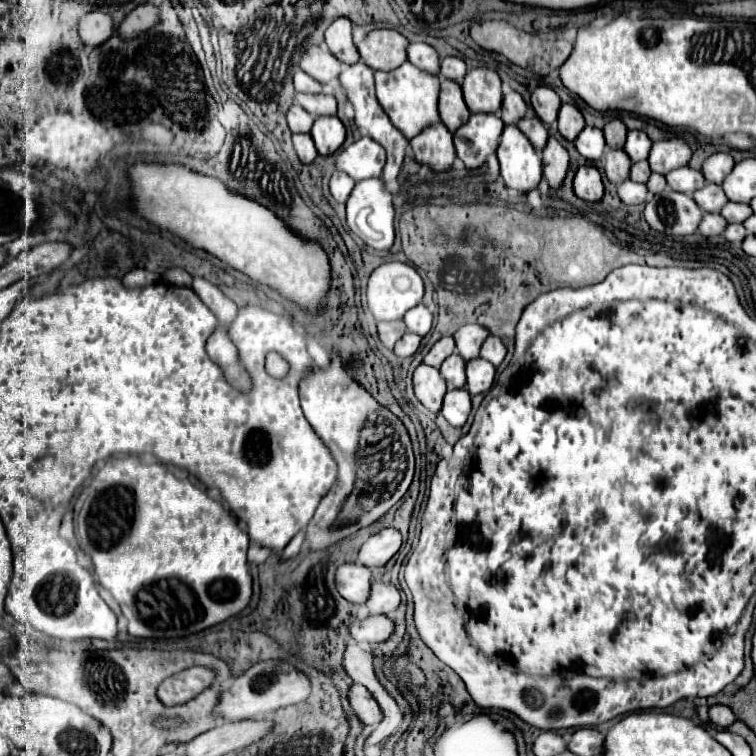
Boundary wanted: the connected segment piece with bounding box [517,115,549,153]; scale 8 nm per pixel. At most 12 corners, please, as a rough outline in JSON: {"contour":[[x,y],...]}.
{"contour":[[525,115],[517,127],[541,153],[547,127],[537,115]]}

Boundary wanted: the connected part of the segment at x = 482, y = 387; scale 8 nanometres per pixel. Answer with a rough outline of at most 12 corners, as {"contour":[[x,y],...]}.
{"contour":[[485,359],[467,361],[469,395],[491,389],[495,367]]}

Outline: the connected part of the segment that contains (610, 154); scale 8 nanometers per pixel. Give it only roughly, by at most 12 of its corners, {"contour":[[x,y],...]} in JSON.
{"contour":[[607,147],[603,169],[611,183],[629,177],[631,159],[623,149]]}

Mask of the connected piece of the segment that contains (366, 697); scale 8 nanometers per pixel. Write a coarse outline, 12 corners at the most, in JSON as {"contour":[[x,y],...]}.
{"contour":[[351,685],[347,701],[363,725],[381,719],[379,705],[363,685]]}

